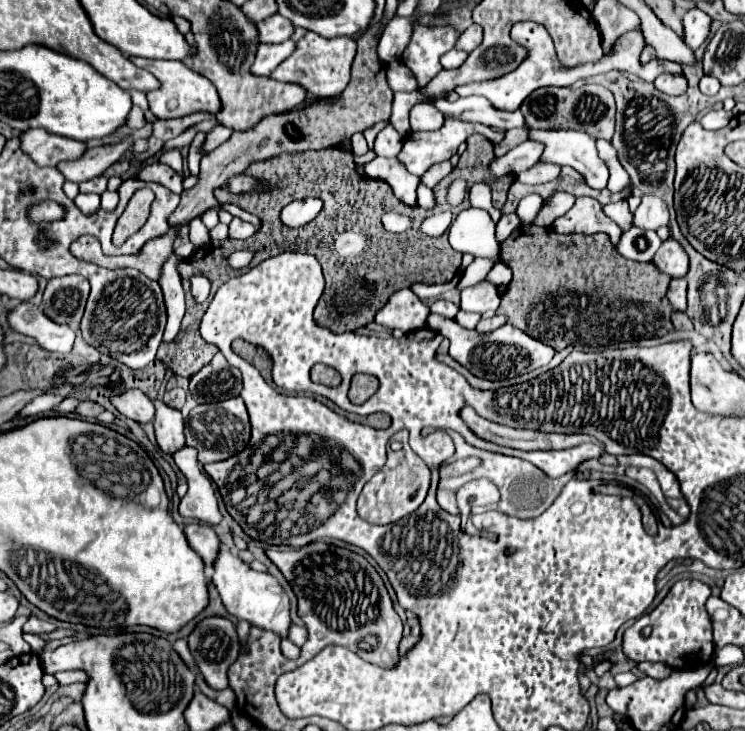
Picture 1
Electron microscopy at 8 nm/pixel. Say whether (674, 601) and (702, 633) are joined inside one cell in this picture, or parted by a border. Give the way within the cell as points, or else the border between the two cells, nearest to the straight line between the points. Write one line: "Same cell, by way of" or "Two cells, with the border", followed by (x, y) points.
Same cell, by way of (678, 613), (684, 633)

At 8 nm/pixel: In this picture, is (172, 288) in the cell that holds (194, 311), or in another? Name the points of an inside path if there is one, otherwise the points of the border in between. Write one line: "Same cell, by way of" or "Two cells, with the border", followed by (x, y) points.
Two cells, with the border (163, 342), (170, 344), (176, 340), (176, 337), (178, 336), (178, 333), (181, 329), (181, 322), (183, 321), (185, 315), (185, 298)

